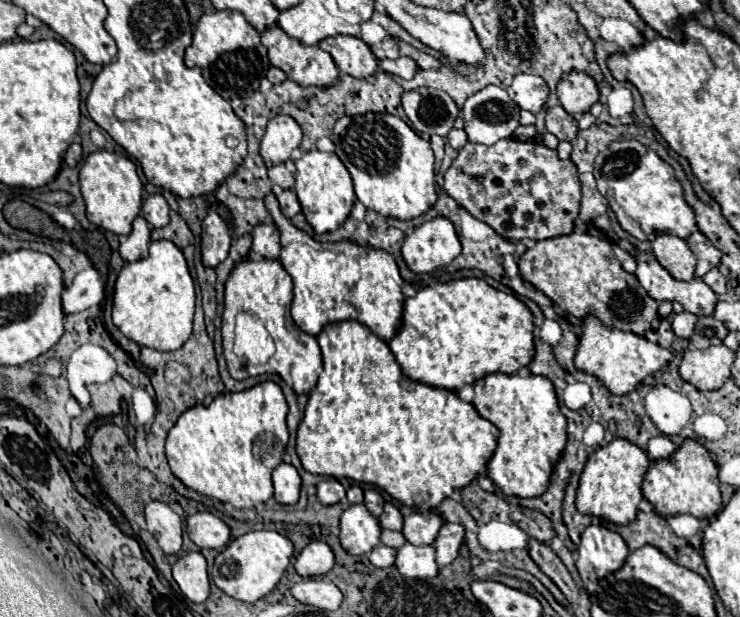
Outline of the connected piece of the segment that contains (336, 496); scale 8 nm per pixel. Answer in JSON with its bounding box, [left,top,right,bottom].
[316,478,346,504]

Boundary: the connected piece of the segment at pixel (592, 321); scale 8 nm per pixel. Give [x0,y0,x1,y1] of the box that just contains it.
[574,314,672,396]

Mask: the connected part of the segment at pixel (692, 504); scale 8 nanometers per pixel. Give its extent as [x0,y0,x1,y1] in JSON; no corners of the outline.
[642,440,722,520]

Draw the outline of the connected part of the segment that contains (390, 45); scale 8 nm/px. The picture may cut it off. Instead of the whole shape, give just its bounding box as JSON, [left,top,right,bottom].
[372,36,398,58]

